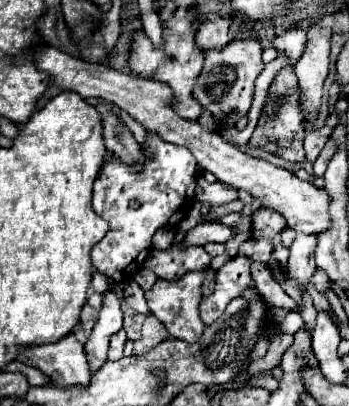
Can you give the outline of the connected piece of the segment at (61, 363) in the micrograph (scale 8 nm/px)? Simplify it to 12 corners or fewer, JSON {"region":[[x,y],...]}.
{"region":[[73,333],[27,347],[17,361],[57,387],[87,387],[93,375]]}

